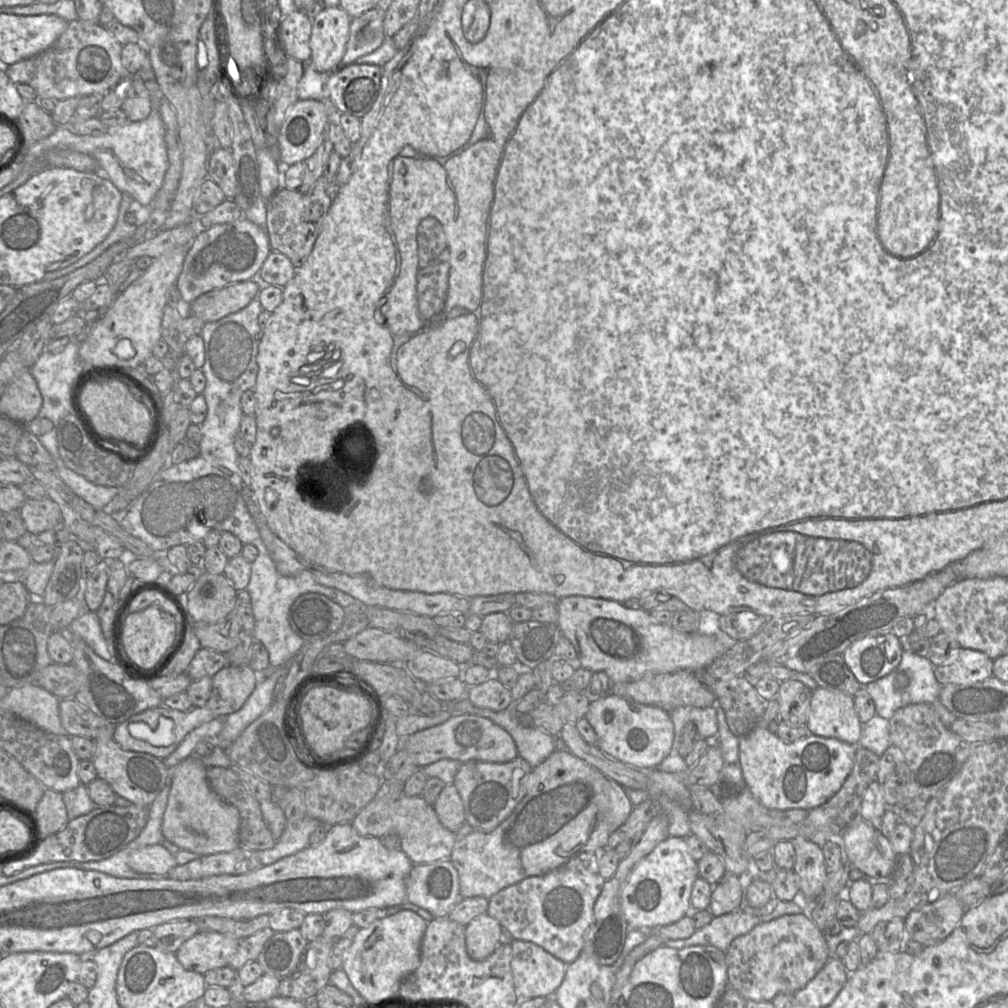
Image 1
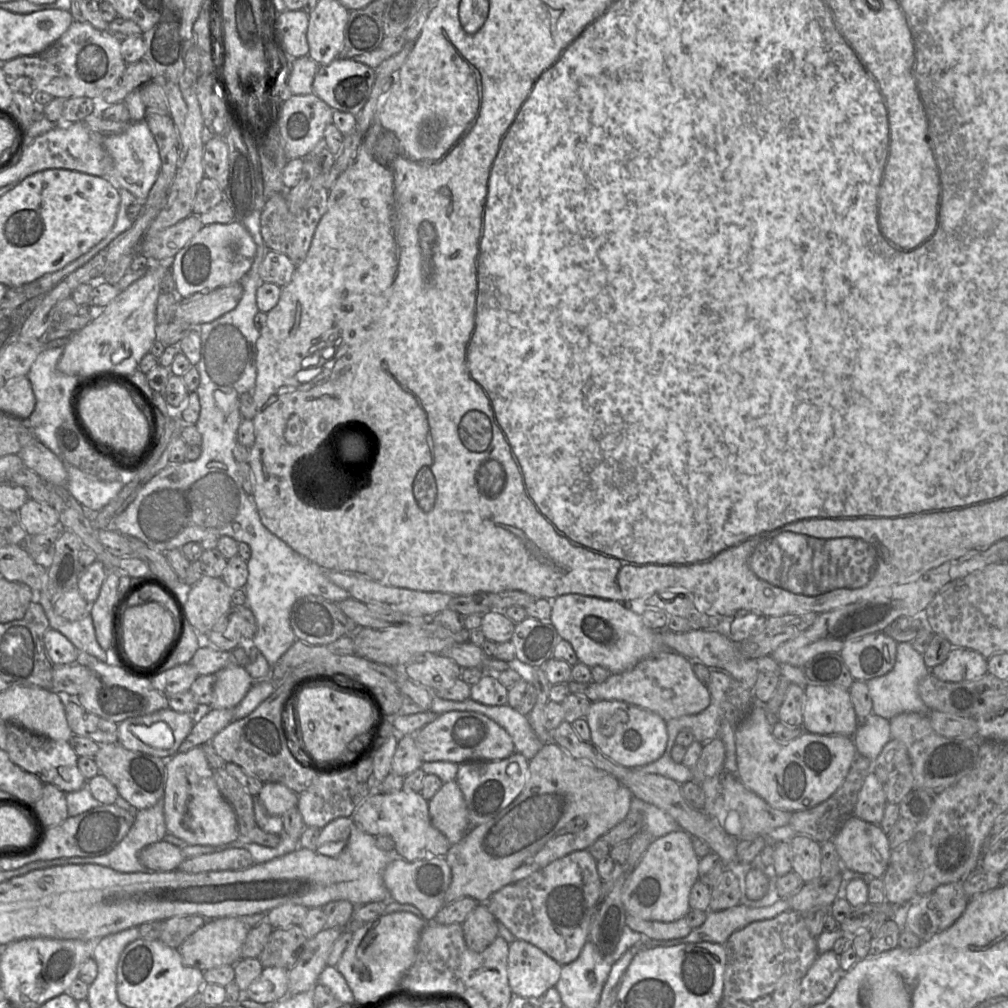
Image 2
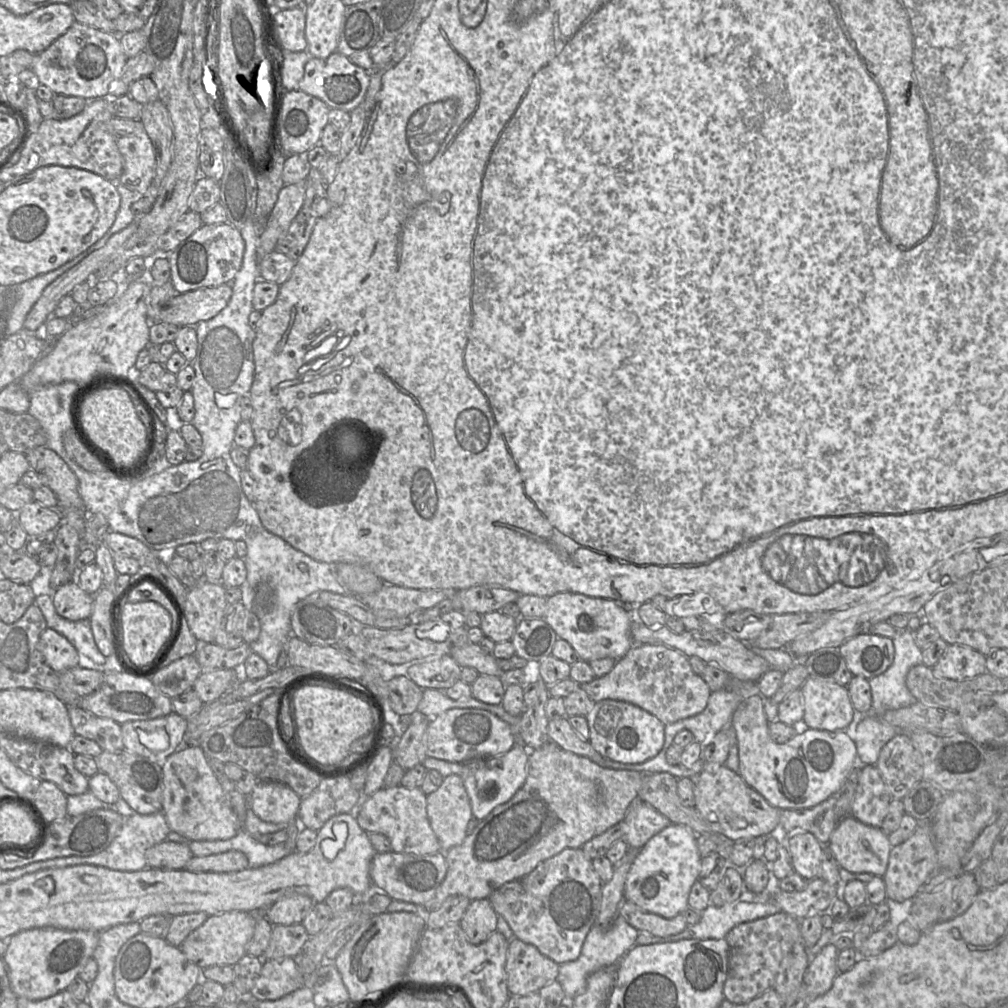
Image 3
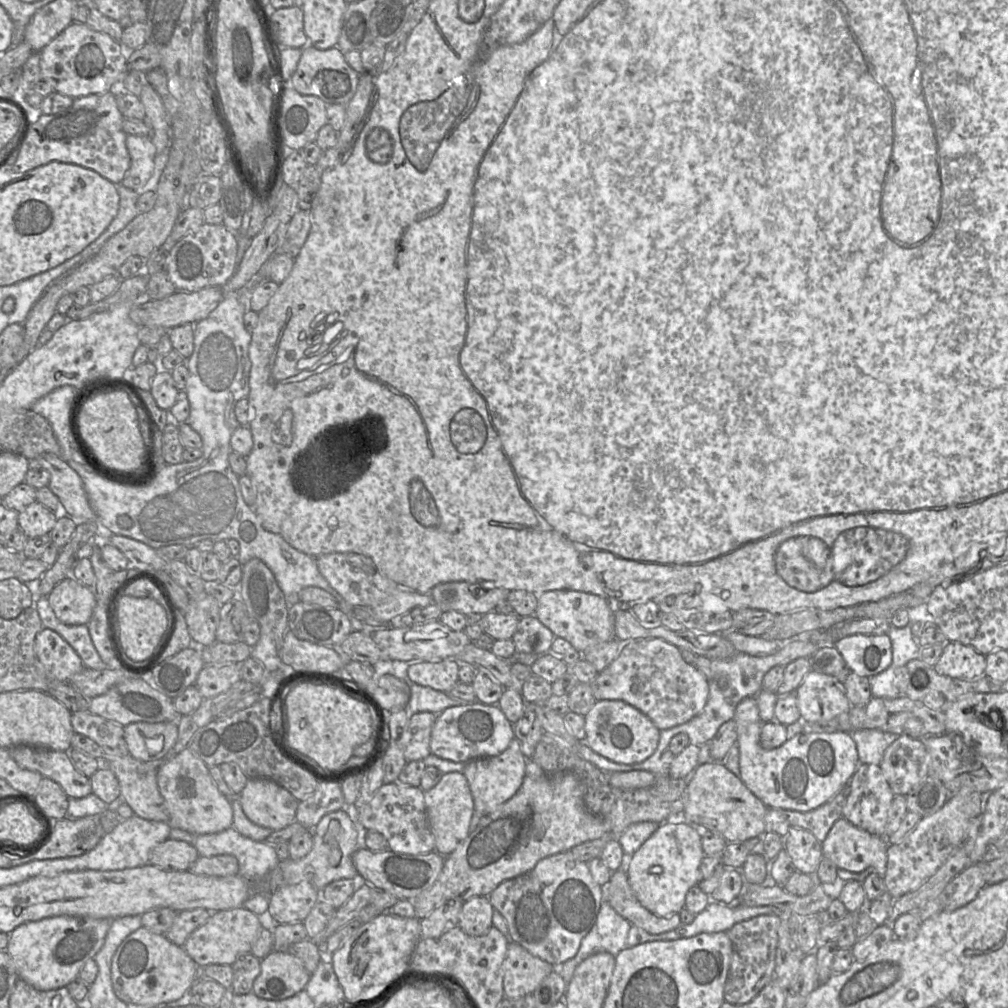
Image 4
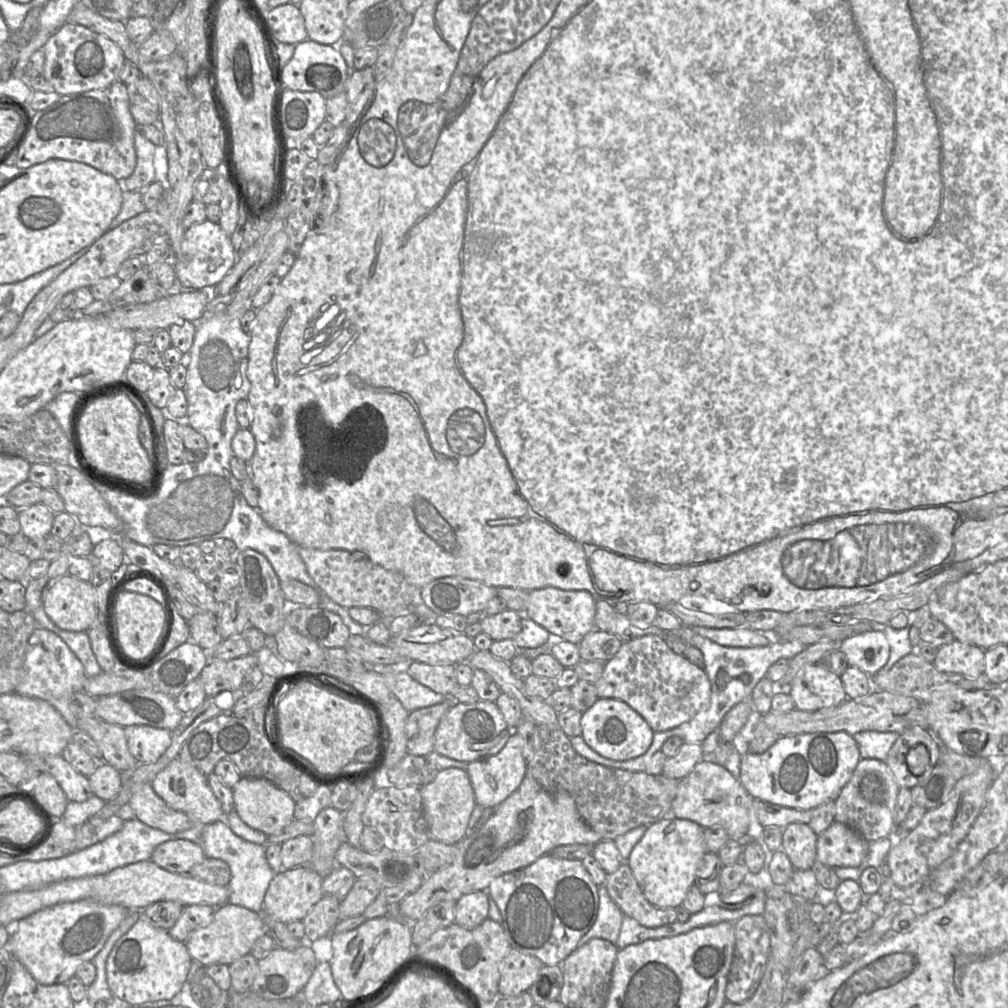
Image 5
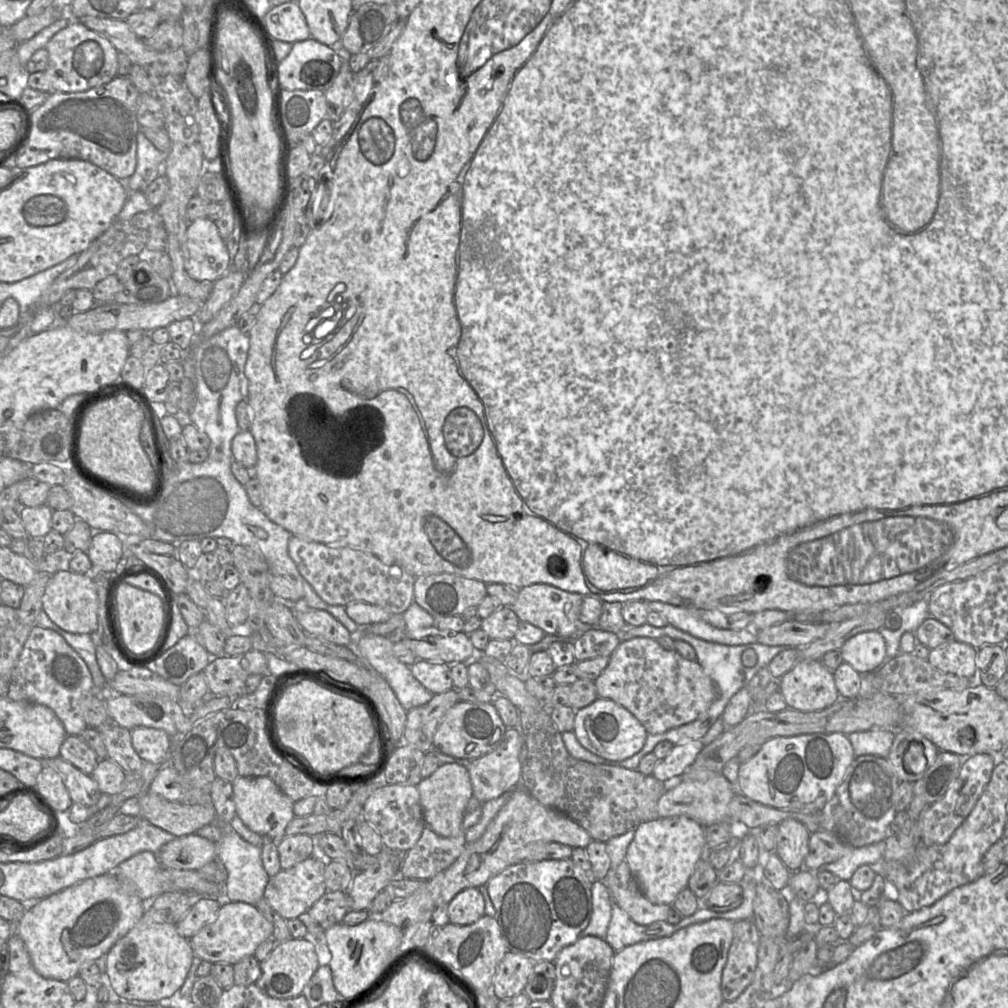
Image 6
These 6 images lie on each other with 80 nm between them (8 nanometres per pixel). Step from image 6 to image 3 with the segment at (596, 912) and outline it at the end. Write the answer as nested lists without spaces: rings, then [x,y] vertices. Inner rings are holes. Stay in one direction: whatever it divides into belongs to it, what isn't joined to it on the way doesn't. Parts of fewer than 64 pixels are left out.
[[[618,916],[609,929],[596,924],[588,932],[580,956],[574,961],[559,964],[557,980],[562,986],[566,999],[573,1000],[585,991],[588,977],[606,967],[616,967],[624,955],[636,945],[639,931],[632,927],[622,916]]]

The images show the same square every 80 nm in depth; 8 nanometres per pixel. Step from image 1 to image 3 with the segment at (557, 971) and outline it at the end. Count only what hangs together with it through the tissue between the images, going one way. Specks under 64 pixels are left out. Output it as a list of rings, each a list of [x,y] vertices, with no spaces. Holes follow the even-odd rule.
[[[517,938],[508,942],[506,958],[506,980],[511,996],[525,996],[538,993],[541,988],[557,980],[559,964],[543,955],[535,946]]]

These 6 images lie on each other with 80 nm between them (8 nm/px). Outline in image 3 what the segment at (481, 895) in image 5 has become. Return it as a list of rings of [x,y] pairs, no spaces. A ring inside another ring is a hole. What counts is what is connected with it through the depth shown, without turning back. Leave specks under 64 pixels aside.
[[[488,898],[471,900],[459,924],[467,939],[478,945],[497,930],[498,914]]]

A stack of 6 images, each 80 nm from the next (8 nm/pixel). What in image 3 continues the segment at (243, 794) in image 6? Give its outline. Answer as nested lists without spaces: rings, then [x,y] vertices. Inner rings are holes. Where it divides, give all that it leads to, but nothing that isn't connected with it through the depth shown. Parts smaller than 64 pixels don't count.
[[[259,781],[248,797],[248,807],[262,821],[287,825],[297,819],[301,798],[287,785]]]

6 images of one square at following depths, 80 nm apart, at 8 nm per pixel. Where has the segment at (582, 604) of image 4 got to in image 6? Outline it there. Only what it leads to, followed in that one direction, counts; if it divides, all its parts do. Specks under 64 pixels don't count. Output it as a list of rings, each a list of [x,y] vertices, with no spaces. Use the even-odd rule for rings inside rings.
[[[535,583],[519,590],[518,597],[510,606],[522,622],[541,628],[546,634],[572,640],[581,630],[580,609],[584,596],[564,591],[550,584]]]

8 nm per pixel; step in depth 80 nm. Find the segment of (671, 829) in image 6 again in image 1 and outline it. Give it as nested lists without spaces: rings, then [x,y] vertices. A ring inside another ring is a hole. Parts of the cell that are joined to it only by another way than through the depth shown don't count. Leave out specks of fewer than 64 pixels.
[[[669,836],[657,844],[634,868],[621,892],[621,909],[630,929],[651,930],[690,914],[692,887],[698,877],[698,861],[691,856],[685,838]]]

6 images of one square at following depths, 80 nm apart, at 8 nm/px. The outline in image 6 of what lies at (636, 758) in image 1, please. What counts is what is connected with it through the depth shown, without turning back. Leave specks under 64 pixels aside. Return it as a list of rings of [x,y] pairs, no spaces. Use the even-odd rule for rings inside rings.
[[[600,697],[587,707],[576,710],[573,732],[584,748],[614,761],[623,761],[637,754],[648,736],[645,727],[631,712],[612,700]]]

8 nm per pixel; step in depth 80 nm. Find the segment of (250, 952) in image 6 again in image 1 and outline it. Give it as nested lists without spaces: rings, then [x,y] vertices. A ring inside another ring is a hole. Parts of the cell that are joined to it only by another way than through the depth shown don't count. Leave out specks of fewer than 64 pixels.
[[[200,931],[185,941],[175,955],[186,970],[204,975],[210,970],[228,966],[239,942],[226,934]]]

